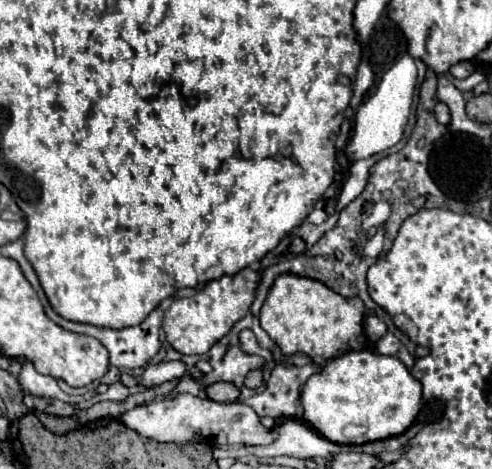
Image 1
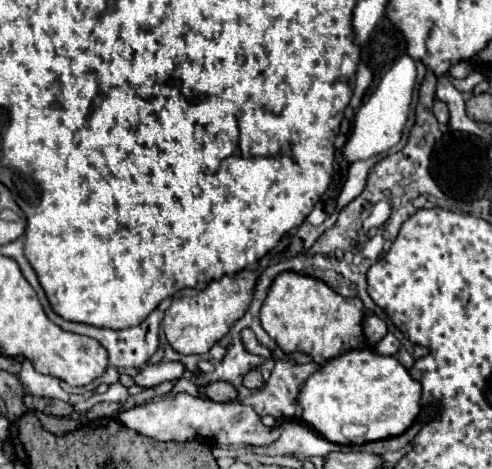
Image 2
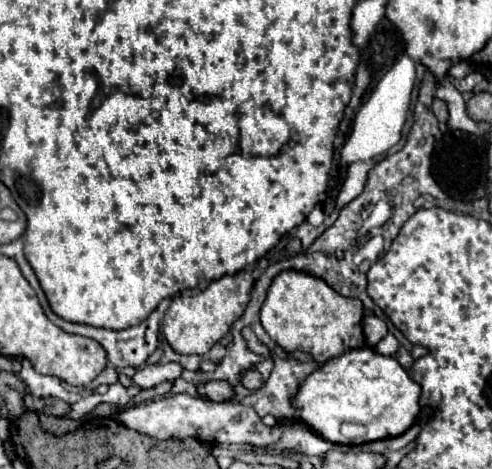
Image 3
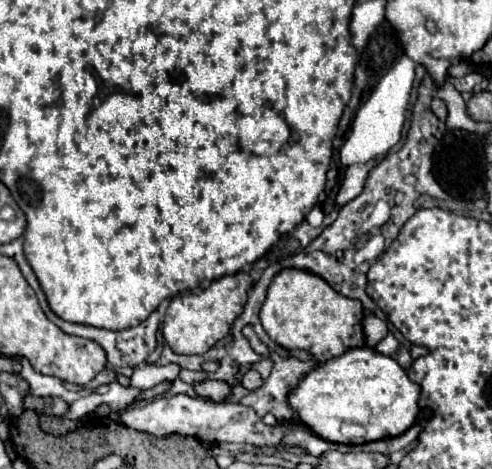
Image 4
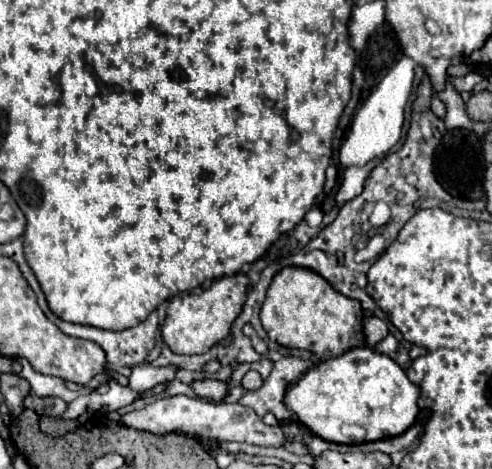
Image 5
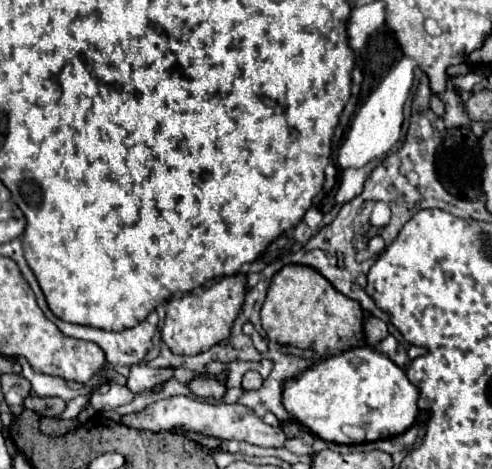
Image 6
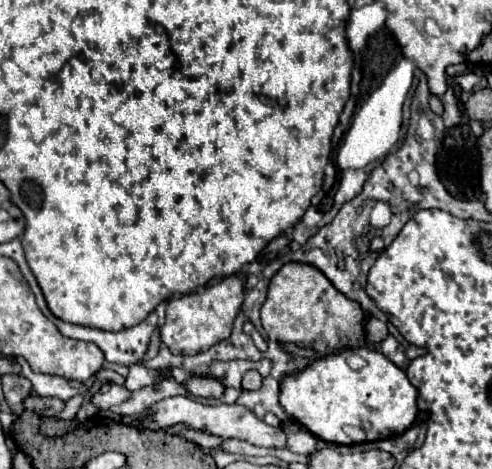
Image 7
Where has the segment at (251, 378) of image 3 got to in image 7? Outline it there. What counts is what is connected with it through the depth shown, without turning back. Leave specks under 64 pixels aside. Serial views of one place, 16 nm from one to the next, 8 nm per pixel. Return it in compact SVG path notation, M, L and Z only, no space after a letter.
M248 370L242 378L242 390L258 390L262 384L262 376L256 370Z

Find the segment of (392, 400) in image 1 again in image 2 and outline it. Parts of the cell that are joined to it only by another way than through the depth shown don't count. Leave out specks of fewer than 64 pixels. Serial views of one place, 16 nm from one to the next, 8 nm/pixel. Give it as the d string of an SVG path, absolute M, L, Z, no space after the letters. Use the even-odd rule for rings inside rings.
M364 348L364 350L350 350L338 358L332 358L312 376L308 376L308 380L302 384L298 392L296 404L302 406L302 420L326 440L336 444L364 444L404 434L420 412L420 392L422 392L420 384L410 378L406 368L394 356L382 356L374 350ZM344 426L360 426L362 434L358 434L356 428L348 432Z

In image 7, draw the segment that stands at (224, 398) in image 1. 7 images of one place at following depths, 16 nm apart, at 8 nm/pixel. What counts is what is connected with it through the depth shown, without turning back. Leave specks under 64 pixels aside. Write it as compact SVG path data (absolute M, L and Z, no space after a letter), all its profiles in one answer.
M190 376L184 382L184 388L198 398L220 398L224 392L224 386L216 378L206 376Z

